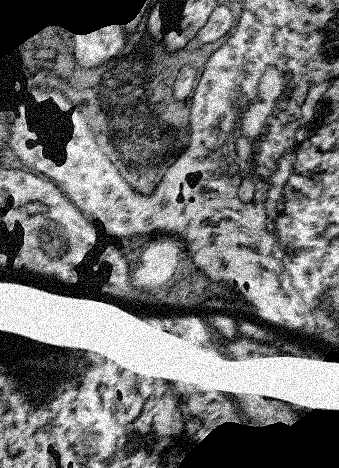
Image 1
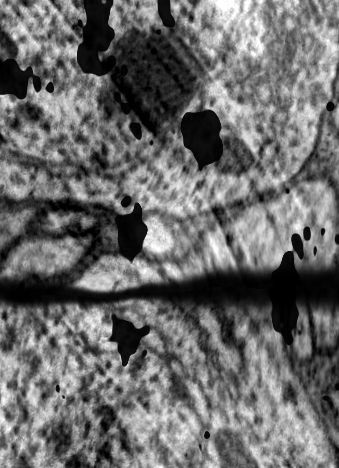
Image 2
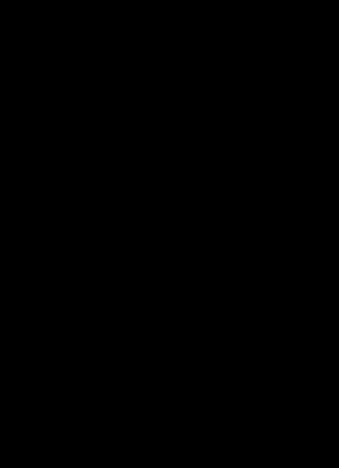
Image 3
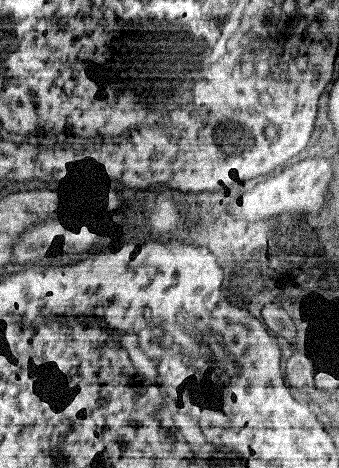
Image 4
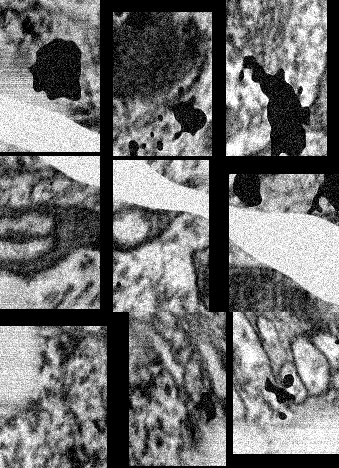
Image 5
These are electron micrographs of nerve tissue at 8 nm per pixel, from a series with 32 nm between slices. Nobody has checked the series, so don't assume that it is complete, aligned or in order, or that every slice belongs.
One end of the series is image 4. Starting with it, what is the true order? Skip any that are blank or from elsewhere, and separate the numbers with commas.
4, 2, 1, 5

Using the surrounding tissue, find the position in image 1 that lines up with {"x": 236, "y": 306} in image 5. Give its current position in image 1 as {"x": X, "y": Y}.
{"x": 159, "y": 148}

